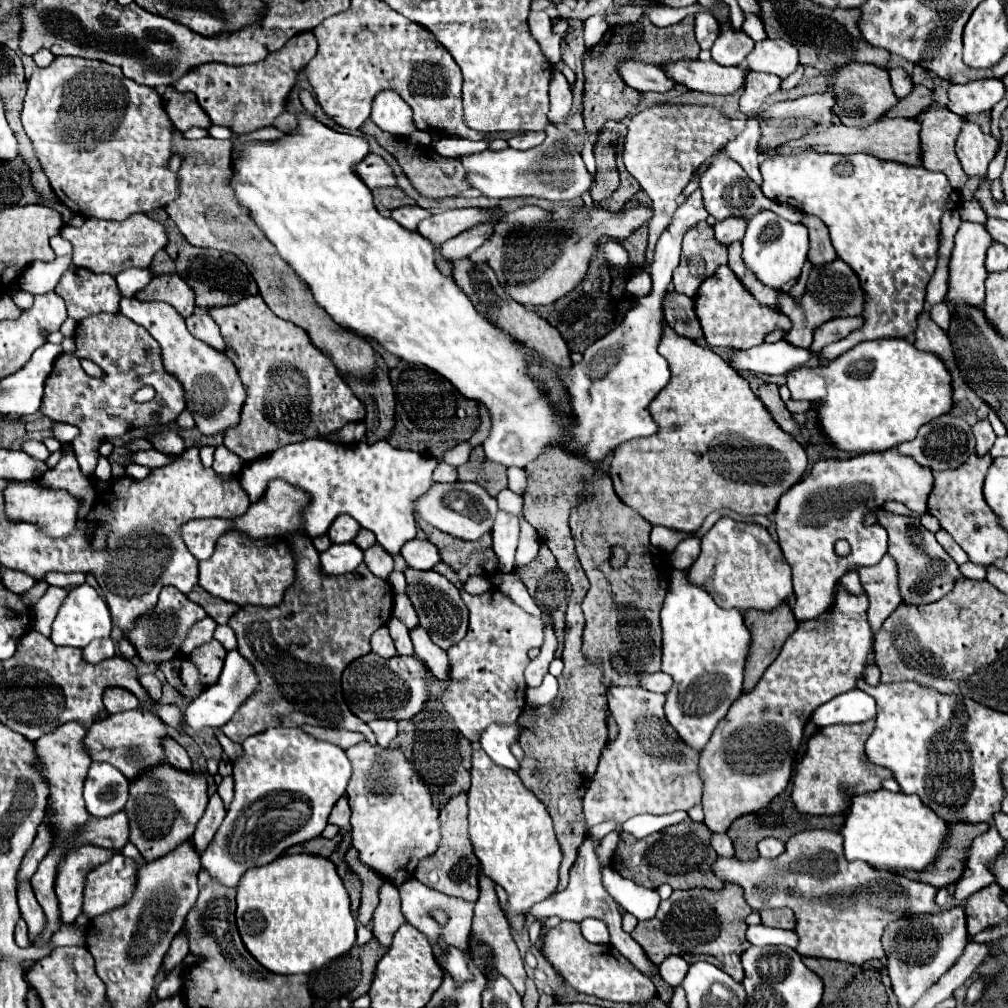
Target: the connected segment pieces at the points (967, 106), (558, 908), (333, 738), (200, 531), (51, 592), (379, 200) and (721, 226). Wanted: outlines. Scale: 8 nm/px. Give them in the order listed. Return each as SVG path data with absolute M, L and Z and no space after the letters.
M974 80L968 84L954 84L948 88L948 110L966 116L966 114L978 114L988 112L996 102L1000 102L1004 96L1004 84L1002 80Z
M586 836L586 840L582 842L580 850L578 850L578 858L570 870L570 884L564 892L560 894L554 894L550 898L546 898L544 902L535 904L527 913L526 917L534 916L536 918L550 918L550 916L558 916L560 920L572 920L572 922L582 922L584 918L598 918L598 920L604 920L608 930L610 930L610 944L614 948L620 950L622 956L626 956L640 972L644 972L648 978L654 978L658 974L658 966L654 966L644 950L640 948L638 942L632 940L630 934L626 934L622 930L622 914L620 914L620 906L614 898L610 898L610 894L604 890L602 886L602 864L598 862L596 858L596 842L592 842L590 836Z
M302 726L308 734L312 734L314 738L320 738L320 740L326 740L326 742L332 742L344 750L348 750L350 746L358 744L364 740L362 734L356 734L356 732L350 732L350 730L344 730L344 728L318 728L318 726Z
M224 518L190 520L188 524L182 526L182 538L196 560L206 560L214 552L216 540L228 530L234 530L234 520Z
M50 586L44 596L32 606L32 614L34 614L34 630L42 632L44 636L50 634L50 626L58 614L58 608L62 606L64 598L68 596L66 588L58 588L58 586Z
M376 188L372 190L374 194L374 204L376 204L376 210L382 214L382 216L390 216L390 212L398 206L406 206L406 204L414 204L412 198L408 198L400 188Z
M728 218L714 224L714 236L722 246L730 246L732 242L738 242L744 238L746 220L744 218Z

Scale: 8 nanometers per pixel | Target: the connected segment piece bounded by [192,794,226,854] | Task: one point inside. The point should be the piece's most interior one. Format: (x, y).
(210, 822)

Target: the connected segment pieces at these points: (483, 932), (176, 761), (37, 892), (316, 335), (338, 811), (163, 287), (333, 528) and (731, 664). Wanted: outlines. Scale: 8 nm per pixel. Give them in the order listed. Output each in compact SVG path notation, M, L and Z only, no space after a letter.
M482 874L482 876L480 876L480 896L478 896L476 906L474 906L472 934L474 934L478 940L486 942L486 944L494 950L492 966L494 966L502 976L506 976L520 994L524 994L524 982L526 982L524 960L522 960L522 956L520 956L520 952L518 952L518 948L516 948L516 942L512 940L510 924L508 924L508 920L506 920L506 916L504 916L504 912L502 912L502 908L500 908L500 904L498 904L498 898L496 898L496 890L494 890L494 888L496 888L496 884L494 884L488 876Z
M166 738L166 740L164 740L164 748L166 748L168 762L172 762L174 768L180 768L182 772L190 772L190 770L192 770L190 756L186 754L186 750L184 750L178 742L174 742L172 738Z
M52 850L38 866L36 874L30 878L34 896L38 900L38 904L42 906L42 910L46 912L46 930L40 936L40 940L36 940L34 946L46 946L52 938L52 934L60 928L60 916L58 916L58 900L54 894L54 878L56 878L56 864L62 860L62 852L60 850Z
M174 130L174 138L172 138L172 152L174 154L184 154L184 162L182 168L178 170L180 176L180 198L174 200L172 204L168 204L166 212L168 216L176 222L176 226L180 228L180 232L184 234L184 238L192 244L192 246L200 246L200 248L214 248L214 250L222 250L222 252L232 252L234 256L238 256L250 270L252 278L258 284L260 296L264 298L264 302L268 304L268 308L278 314L282 320L294 322L296 326L300 326L302 330L308 332L310 342L324 354L330 354L328 358L332 358L334 366L338 368L340 376L354 376L358 380L374 380L374 368L376 368L376 358L374 358L374 350L372 346L364 340L364 338L356 338L354 334L346 334L346 330L342 330L332 318L330 314L314 300L312 292L308 290L306 282L298 278L298 274L280 258L280 254L276 254L276 248L272 246L272 242L268 242L268 238L264 238L264 232L260 232L260 228L256 226L256 222L252 222L252 218L248 218L248 210L244 210L244 206L240 206L236 202L236 194L230 188L230 178L232 178L232 158L230 158L230 150L232 150L232 140L216 140L216 138L202 138L202 140L186 140L182 136L182 132Z
M342 796L342 798L336 802L336 806L334 806L332 812L330 812L328 822L334 824L334 826L338 826L340 830L348 828L348 822L350 822L350 806L348 806L348 798L346 798L346 796Z
M156 276L150 280L150 284L140 290L136 294L138 300L160 300L160 302L168 302L170 306L174 306L178 310L178 314L182 314L184 318L188 318L194 312L194 294L188 288L188 284L174 276Z
M338 516L332 524L330 524L330 530L328 530L328 538L332 540L332 544L348 544L356 538L360 530L360 524L350 518L350 516Z
M674 570L672 580L668 586L668 594L660 612L660 626L662 626L662 666L660 670L670 674L674 684L666 694L666 718L674 726L674 730L680 734L680 738L696 748L702 750L716 724L726 716L728 708L732 706L734 700L742 694L742 678L744 678L744 662L748 654L748 644L750 644L750 632L744 626L742 614L732 608L724 610L716 606L712 596L698 586L688 584L684 570Z

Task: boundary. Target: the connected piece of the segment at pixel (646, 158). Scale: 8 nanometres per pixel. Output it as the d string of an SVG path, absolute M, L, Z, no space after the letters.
M654 104L636 112L628 122L624 142L624 166L638 180L642 190L650 196L654 216L648 222L648 250L646 260L652 260L654 244L672 220L678 206L678 196L690 182L692 174L714 156L724 144L734 138L730 118L716 106L702 104Z

